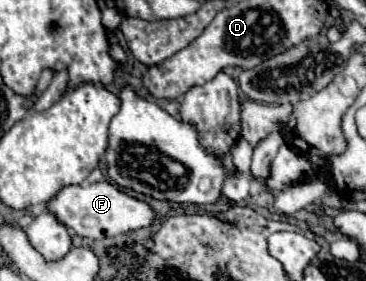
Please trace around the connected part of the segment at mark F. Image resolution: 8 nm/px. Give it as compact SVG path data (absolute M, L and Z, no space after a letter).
M102 180L96 184L84 184L84 186L66 186L58 192L58 196L48 204L48 210L70 230L74 230L82 238L108 238L126 234L130 230L146 228L156 220L156 212L146 202L128 196L118 186Z

